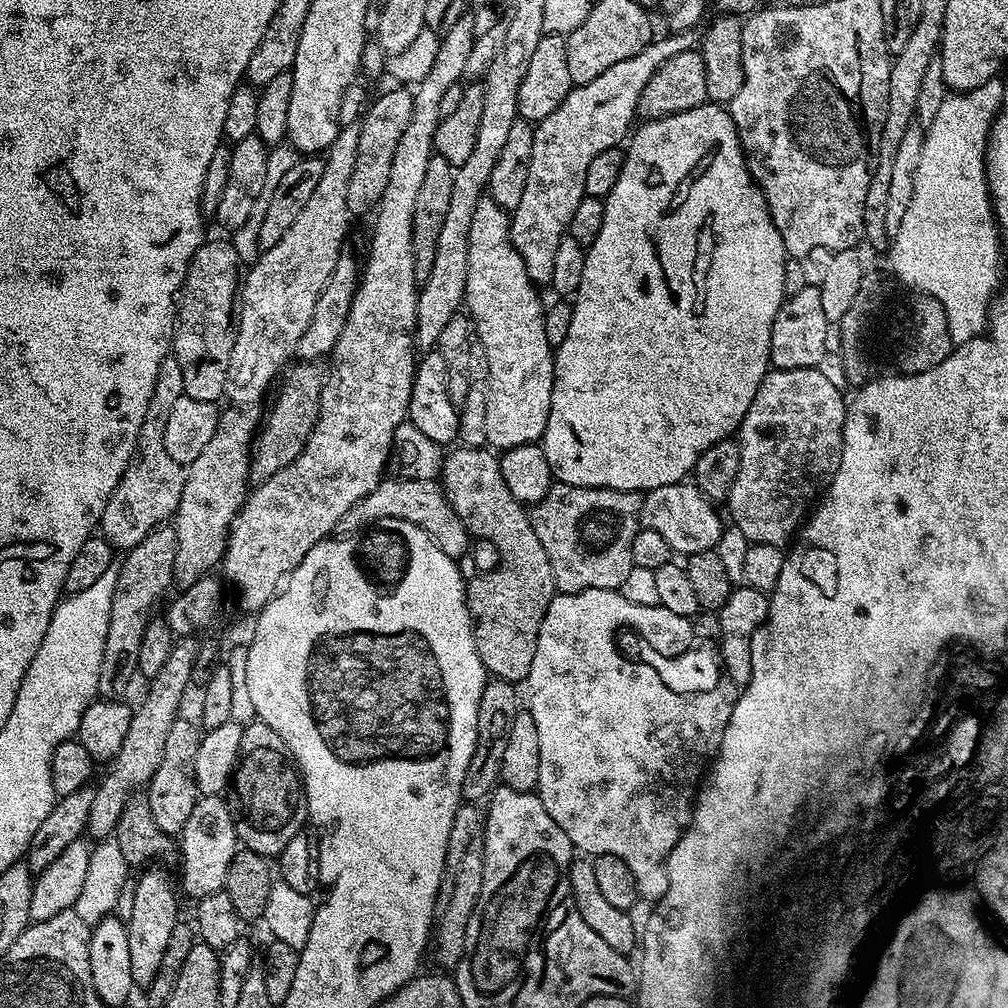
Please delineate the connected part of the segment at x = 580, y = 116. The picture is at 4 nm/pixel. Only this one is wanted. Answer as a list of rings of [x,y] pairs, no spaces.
[[[696,28],[668,32],[661,40],[660,37],[654,38],[642,50],[638,50],[634,58],[626,58],[626,62],[618,62],[615,66],[610,66],[610,70],[602,70],[602,74],[598,74],[594,82],[572,87],[566,98],[562,98],[562,106],[558,106],[554,114],[542,118],[535,125],[534,150],[530,154],[530,174],[526,174],[526,190],[522,190],[522,202],[518,202],[518,206],[510,212],[512,245],[514,250],[518,250],[518,254],[522,254],[522,262],[526,262],[526,274],[530,274],[533,284],[548,286],[552,283],[554,253],[558,251],[558,242],[562,242],[568,231],[574,210],[585,196],[583,186],[586,169],[590,166],[591,160],[602,154],[602,150],[610,150],[625,143],[633,127],[632,119],[637,119],[638,116],[640,95],[642,90],[646,90],[646,82],[650,82],[654,70],[658,70],[662,62],[674,58],[674,54],[699,49],[701,44],[702,36]]]

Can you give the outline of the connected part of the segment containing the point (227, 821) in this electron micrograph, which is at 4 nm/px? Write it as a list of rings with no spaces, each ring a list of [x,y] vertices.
[[[200,796],[186,826],[178,833],[180,880],[185,894],[191,898],[209,896],[223,889],[228,867],[238,850],[233,811],[222,801],[220,796]]]

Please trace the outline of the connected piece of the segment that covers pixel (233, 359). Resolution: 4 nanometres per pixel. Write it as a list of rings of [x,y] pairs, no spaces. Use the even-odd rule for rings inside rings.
[[[359,123],[341,127],[340,133],[328,147],[322,179],[310,194],[306,206],[302,206],[290,230],[286,230],[274,246],[263,249],[243,277],[238,293],[234,350],[230,350],[224,387],[229,405],[247,407],[258,403],[256,401],[263,396],[272,379],[274,382],[285,367],[284,359],[295,353],[302,334],[306,334],[306,326],[310,326],[314,302],[318,302],[318,294],[322,294],[334,270],[334,262],[338,262],[345,247],[344,235],[348,232],[350,219],[346,190],[350,188],[350,174],[358,156],[359,133]]]

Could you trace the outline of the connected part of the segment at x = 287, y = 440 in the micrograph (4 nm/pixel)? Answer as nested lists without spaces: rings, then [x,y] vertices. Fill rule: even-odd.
[[[296,362],[292,369],[289,367],[279,381],[280,393],[268,412],[268,417],[263,417],[262,427],[254,441],[252,460],[248,464],[248,482],[255,486],[266,482],[266,478],[274,478],[278,470],[290,466],[306,446],[310,434],[320,417],[320,399],[322,386],[326,375],[325,369],[316,362]]]

